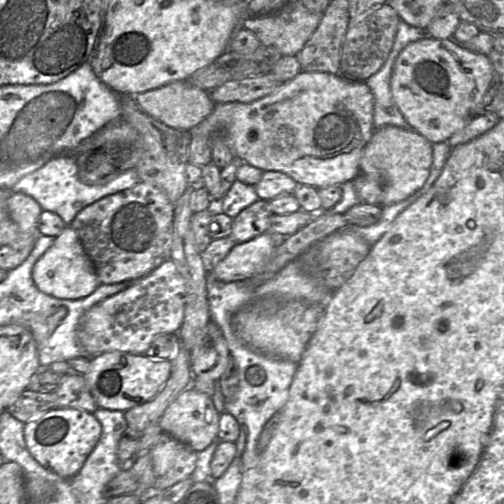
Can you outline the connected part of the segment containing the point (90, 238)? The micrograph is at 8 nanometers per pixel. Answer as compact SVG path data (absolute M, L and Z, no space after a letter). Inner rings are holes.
M138 182L129 189L106 196L83 208L68 226L78 235L95 267L100 284L132 283L170 259L174 207L175 204L162 190L148 183Z

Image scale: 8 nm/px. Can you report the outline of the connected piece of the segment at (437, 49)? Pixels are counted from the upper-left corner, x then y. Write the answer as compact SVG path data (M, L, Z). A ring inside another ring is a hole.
M432 37L409 43L395 60L390 90L398 109L412 129L430 143L447 141L474 117L474 110L485 93L494 87L494 68L485 54L474 53L453 39Z

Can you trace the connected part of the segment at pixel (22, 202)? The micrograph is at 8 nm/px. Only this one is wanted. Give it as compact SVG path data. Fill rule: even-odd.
M11 191L7 206L10 217L22 232L34 236L40 235L38 233L38 218L42 209L31 196Z

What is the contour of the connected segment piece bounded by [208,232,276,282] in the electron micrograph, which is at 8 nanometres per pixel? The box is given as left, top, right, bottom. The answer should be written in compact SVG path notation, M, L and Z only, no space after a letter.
M265 232L251 240L236 243L226 257L208 273L222 282L250 279L262 272L275 248L272 235Z

